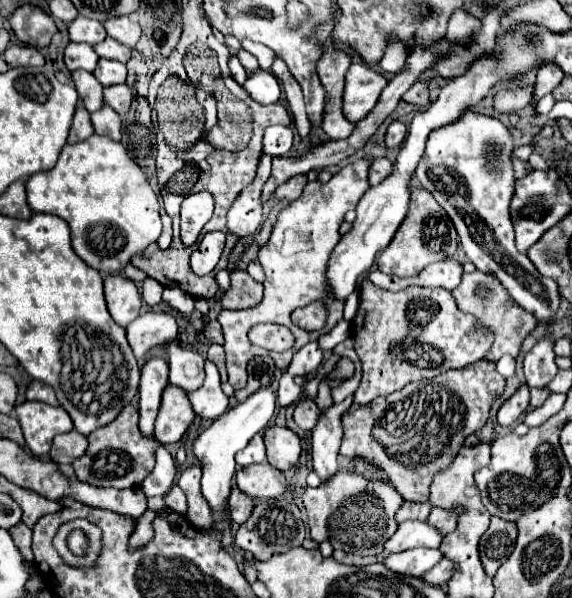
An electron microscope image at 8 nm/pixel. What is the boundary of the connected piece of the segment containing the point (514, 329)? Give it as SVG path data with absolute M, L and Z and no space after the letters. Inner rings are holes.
M482 271L464 273L462 275L462 283L454 289L452 295L454 295L460 311L474 315L476 319L480 319L484 325L488 325L494 331L496 339L494 339L494 345L490 347L490 351L486 355L486 359L490 359L490 361L498 361L506 353L512 355L512 357L516 357L518 351L520 351L520 347L522 347L522 341L526 339L526 335L538 325L538 319L532 313L524 311L518 303L514 303L514 299L510 299L508 291L502 287L502 283L494 275L486 275ZM478 283L484 283L484 285L488 285L492 289L492 295L488 299L480 299L480 297L474 295L474 289L476 289Z

